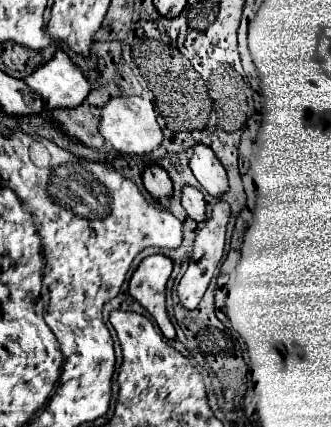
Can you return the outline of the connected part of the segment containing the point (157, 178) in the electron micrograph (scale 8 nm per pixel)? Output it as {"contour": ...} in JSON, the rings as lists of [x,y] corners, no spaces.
{"contour":[[[147,166],[143,172],[143,186],[155,200],[173,196],[173,182],[161,166]]]}

